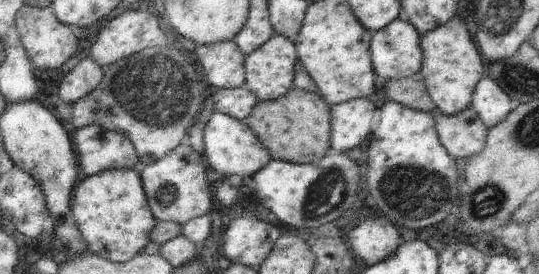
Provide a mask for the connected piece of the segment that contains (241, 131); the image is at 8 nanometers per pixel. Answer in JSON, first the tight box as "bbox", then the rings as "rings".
{"bbox":[203,112,272,179],"rings":[[[213,112],[203,130],[203,142],[205,143],[203,154],[208,165],[219,174],[232,179],[240,179],[243,176],[253,177],[272,160],[265,146],[247,124],[223,112]]]}

